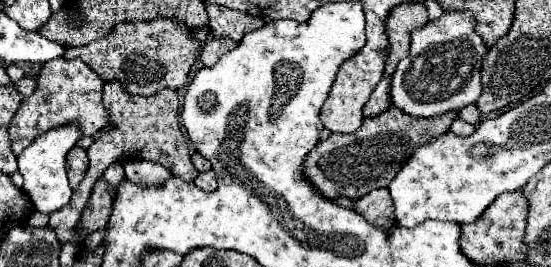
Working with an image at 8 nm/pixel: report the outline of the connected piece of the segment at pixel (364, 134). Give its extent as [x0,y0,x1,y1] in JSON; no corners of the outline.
[305,108,459,200]

